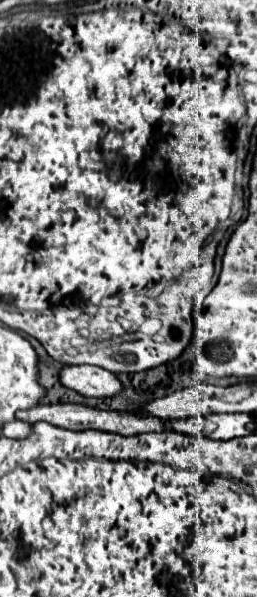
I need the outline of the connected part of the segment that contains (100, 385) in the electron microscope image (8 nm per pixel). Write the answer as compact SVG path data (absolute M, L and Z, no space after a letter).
M64 366L60 370L60 384L92 398L106 398L120 392L120 380L98 366Z

